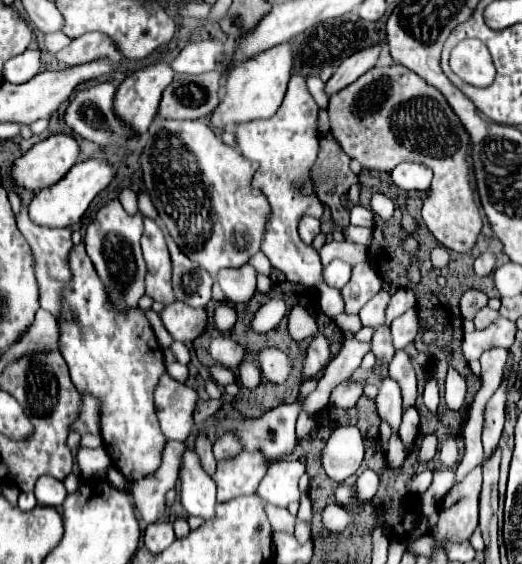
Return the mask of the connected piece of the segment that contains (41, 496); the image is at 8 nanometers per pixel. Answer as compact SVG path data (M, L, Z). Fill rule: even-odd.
M43 475L43 477L39 477L39 481L35 485L35 497L37 497L39 505L61 507L67 497L67 491L59 479Z

